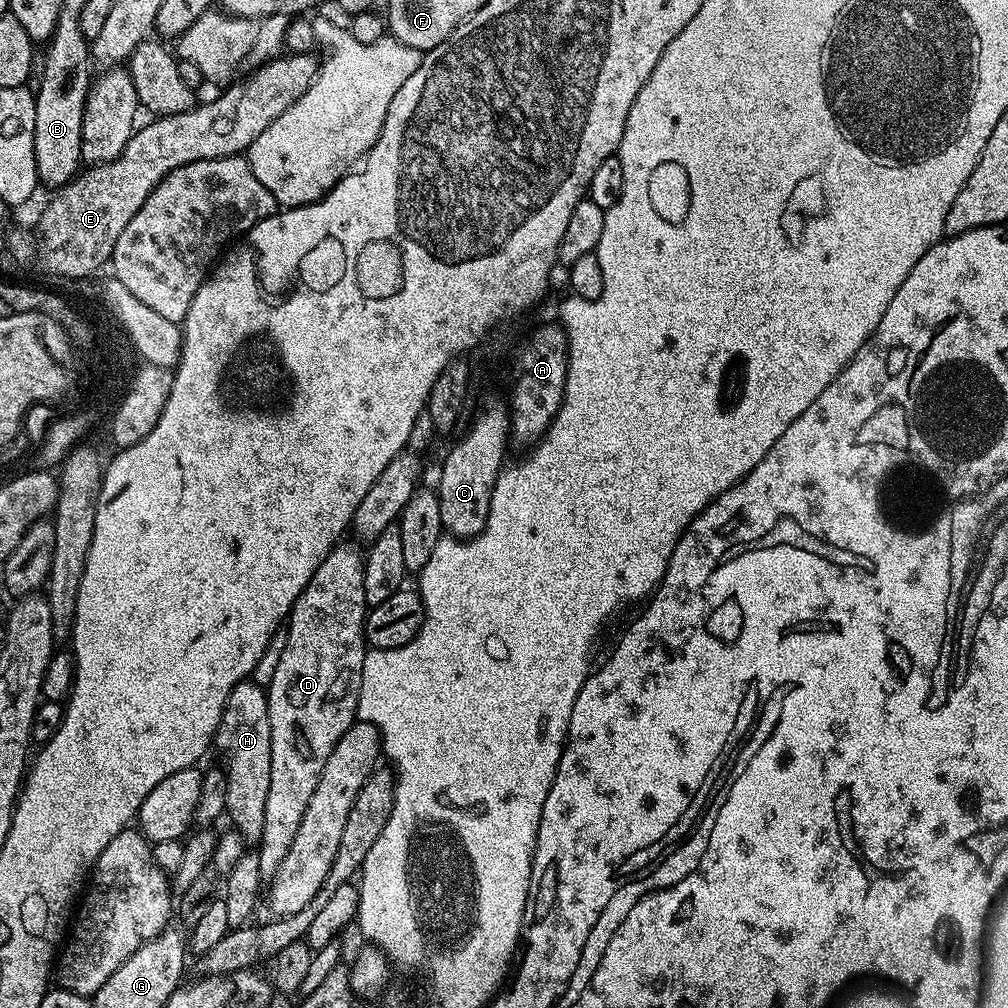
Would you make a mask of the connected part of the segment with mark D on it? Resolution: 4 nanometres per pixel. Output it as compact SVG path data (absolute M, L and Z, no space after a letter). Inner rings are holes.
M341 542L332 548L294 602L286 621L288 637L272 668L272 681L266 684L270 718L270 794L266 794L266 814L258 841L260 878L264 882L271 882L274 874L278 874L278 866L282 866L298 834L302 814L306 814L306 806L310 806L310 798L314 798L326 758L330 758L334 746L338 746L338 738L358 720L356 711L366 651L364 619L370 606L364 593L364 556L355 548L357 545L352 544Z

